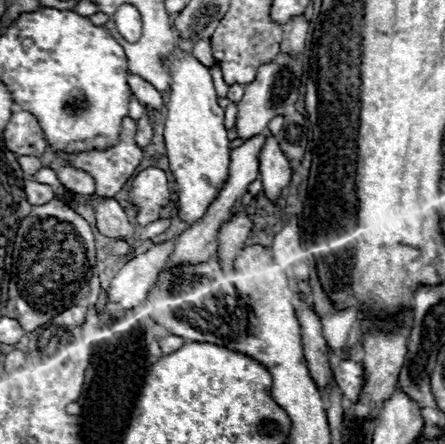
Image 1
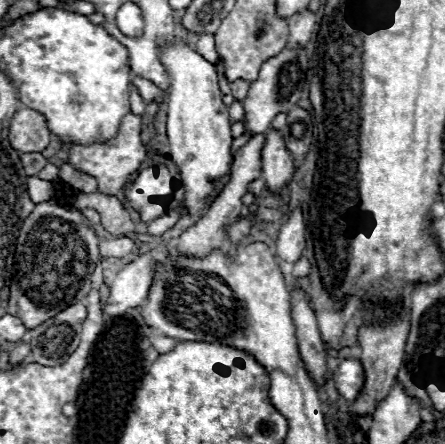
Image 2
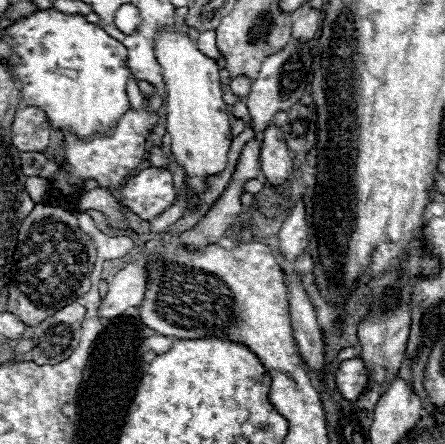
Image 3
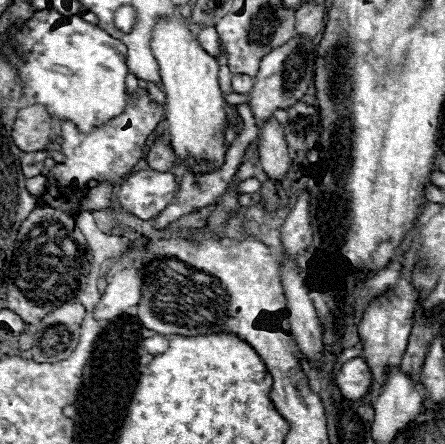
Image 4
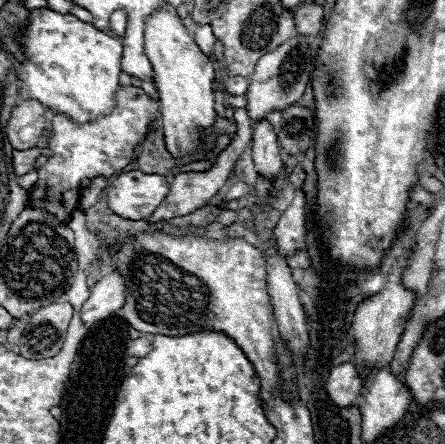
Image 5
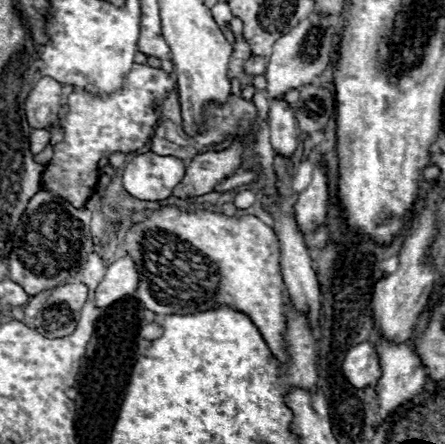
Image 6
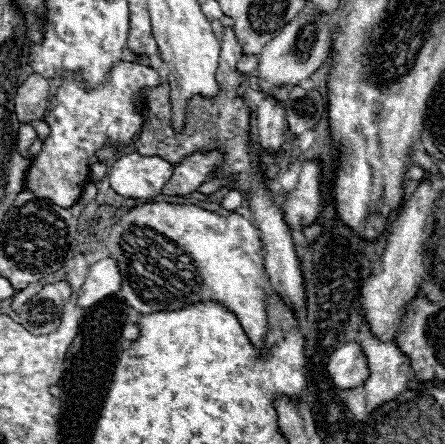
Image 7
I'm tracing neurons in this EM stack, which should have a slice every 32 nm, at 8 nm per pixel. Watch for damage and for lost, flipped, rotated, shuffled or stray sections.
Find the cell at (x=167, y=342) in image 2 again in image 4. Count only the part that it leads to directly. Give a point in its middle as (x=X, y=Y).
(x=155, y=345)

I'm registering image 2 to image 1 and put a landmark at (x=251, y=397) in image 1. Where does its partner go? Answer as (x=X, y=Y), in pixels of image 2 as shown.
(x=248, y=398)

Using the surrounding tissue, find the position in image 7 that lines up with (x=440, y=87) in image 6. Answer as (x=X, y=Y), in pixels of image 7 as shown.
(x=429, y=91)

